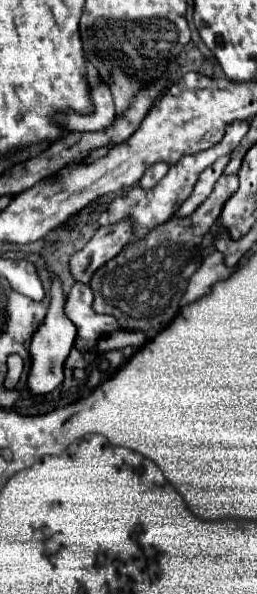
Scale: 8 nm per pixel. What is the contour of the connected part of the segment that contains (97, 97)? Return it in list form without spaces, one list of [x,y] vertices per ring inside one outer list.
[[[100,84],[92,92],[92,102],[94,102],[94,114],[90,116],[80,116],[80,114],[68,114],[68,116],[58,116],[64,128],[76,130],[76,132],[102,132],[110,128],[114,122],[114,102],[110,96],[110,90],[106,84]]]

